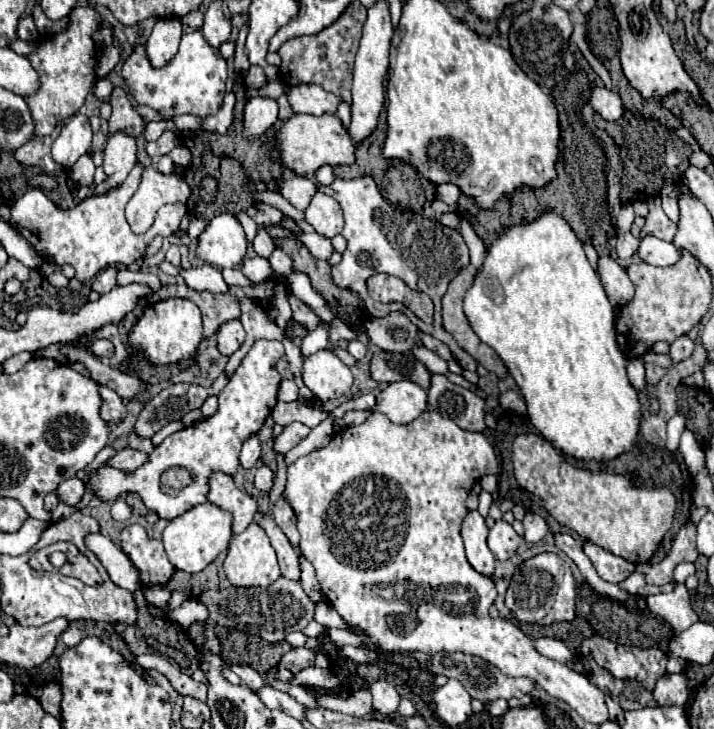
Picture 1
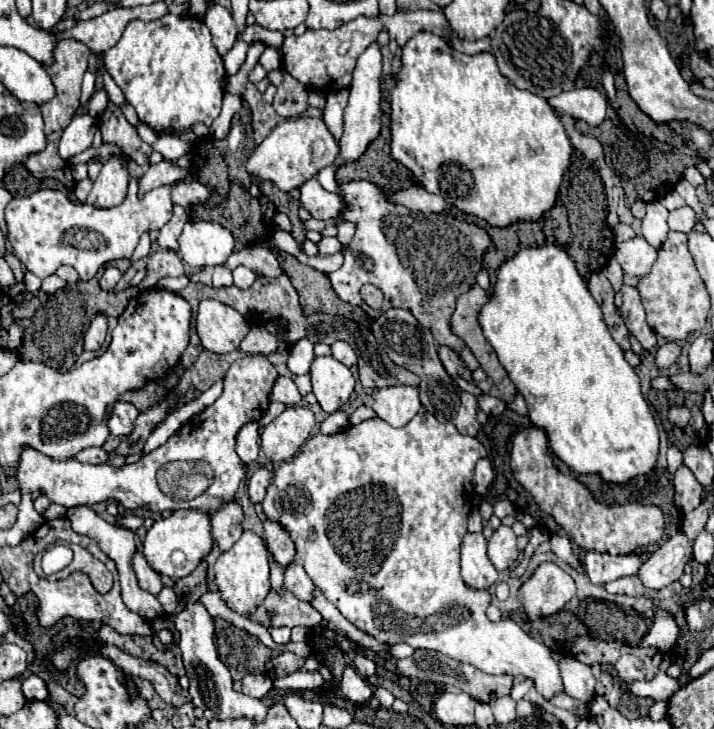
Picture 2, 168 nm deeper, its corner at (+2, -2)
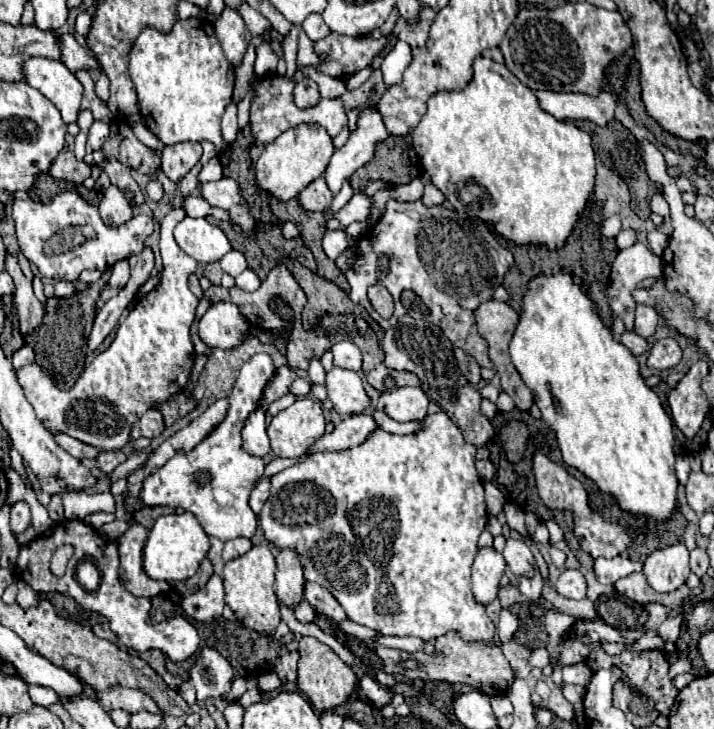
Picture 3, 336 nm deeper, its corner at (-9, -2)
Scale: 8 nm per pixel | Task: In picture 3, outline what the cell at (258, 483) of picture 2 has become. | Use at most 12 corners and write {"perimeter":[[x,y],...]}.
{"perimeter":[[268,477],[256,483],[250,495],[250,507],[256,515],[270,497]]}

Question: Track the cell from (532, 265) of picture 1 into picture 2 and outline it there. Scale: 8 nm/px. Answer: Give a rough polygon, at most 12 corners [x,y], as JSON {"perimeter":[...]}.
{"perimeter":[[565,249],[479,323],[571,471],[625,485],[659,429]]}

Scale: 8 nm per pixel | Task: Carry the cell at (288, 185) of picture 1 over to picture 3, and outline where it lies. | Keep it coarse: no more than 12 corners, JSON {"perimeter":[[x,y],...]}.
{"perimeter":[[356,193],[344,209],[332,213],[342,227],[364,221],[372,199]]}

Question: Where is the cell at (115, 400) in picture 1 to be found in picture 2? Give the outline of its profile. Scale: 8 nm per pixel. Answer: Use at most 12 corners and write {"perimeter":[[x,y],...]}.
{"perimeter":[[125,401],[109,417],[111,435],[129,435],[139,411]]}

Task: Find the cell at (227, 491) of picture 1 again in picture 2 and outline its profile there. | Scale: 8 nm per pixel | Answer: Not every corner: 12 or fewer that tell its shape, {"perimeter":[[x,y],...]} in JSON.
{"perimeter":[[235,501],[213,515],[211,535],[229,551],[243,533]]}

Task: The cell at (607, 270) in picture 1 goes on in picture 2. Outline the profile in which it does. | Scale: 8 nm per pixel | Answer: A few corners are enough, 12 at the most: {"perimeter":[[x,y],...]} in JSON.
{"perimeter":[[623,285],[621,317],[643,345],[657,345],[635,287]]}

